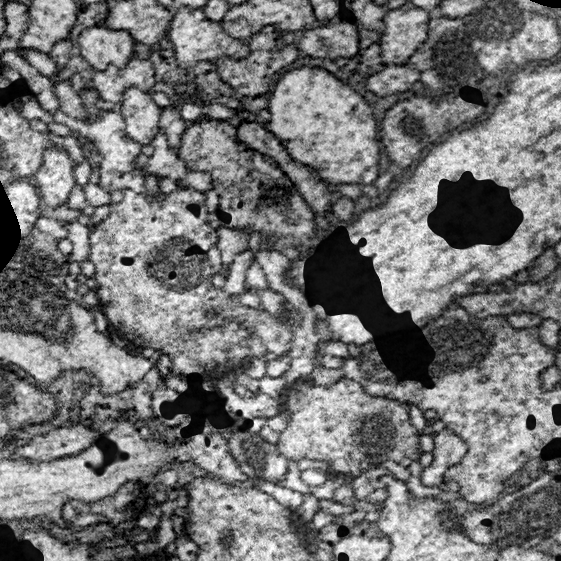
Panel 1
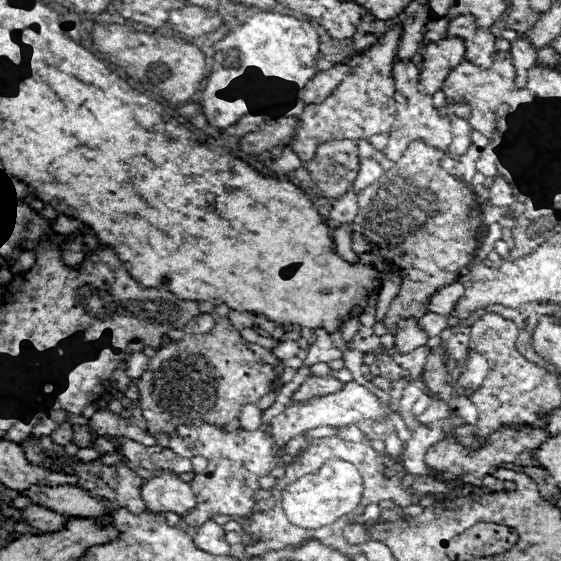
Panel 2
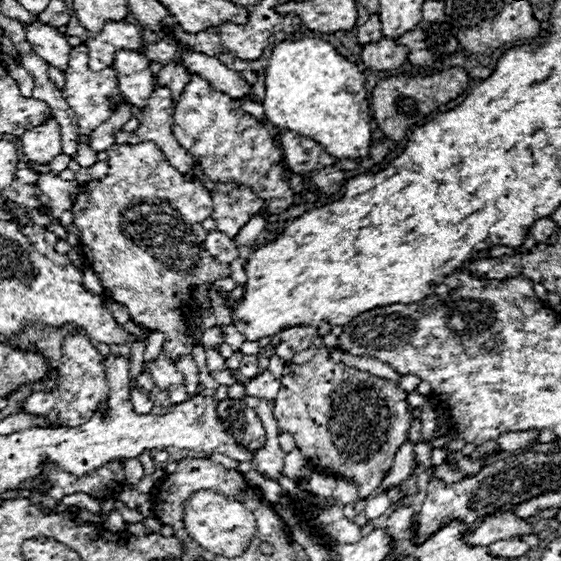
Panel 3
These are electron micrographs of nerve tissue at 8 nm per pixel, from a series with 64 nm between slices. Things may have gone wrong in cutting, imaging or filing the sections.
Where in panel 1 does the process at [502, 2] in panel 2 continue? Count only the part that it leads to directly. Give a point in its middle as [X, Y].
[99, 46]

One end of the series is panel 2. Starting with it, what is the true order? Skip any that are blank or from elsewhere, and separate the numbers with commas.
2, 3, 1

